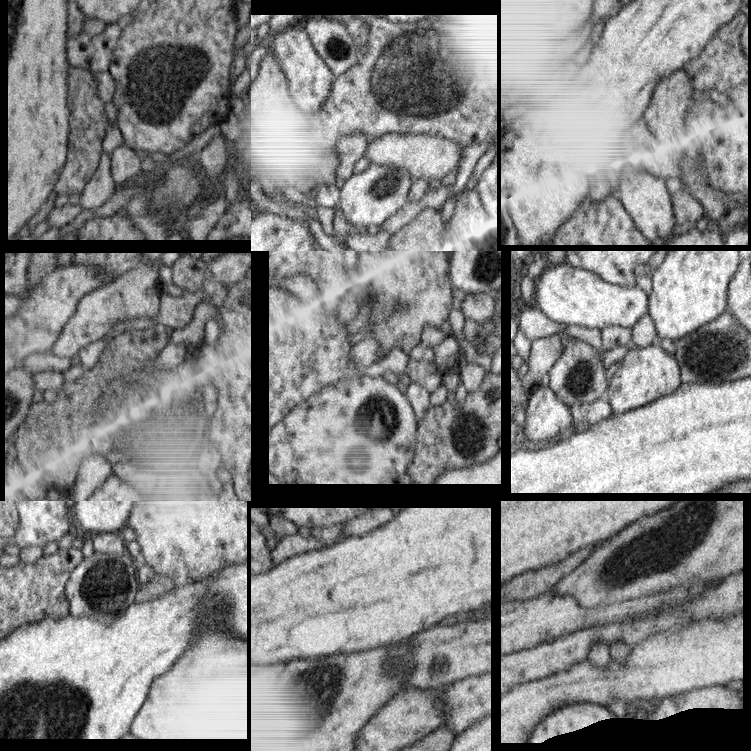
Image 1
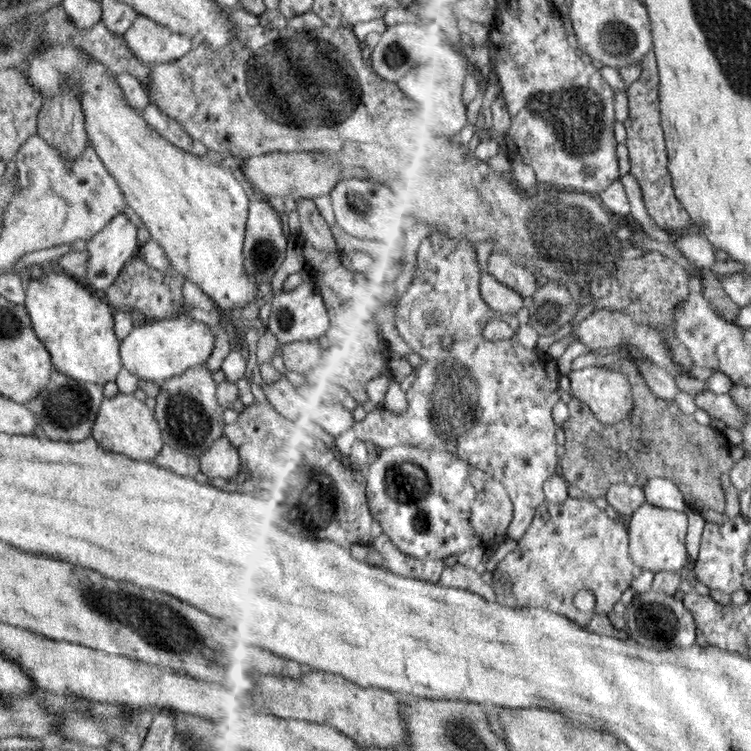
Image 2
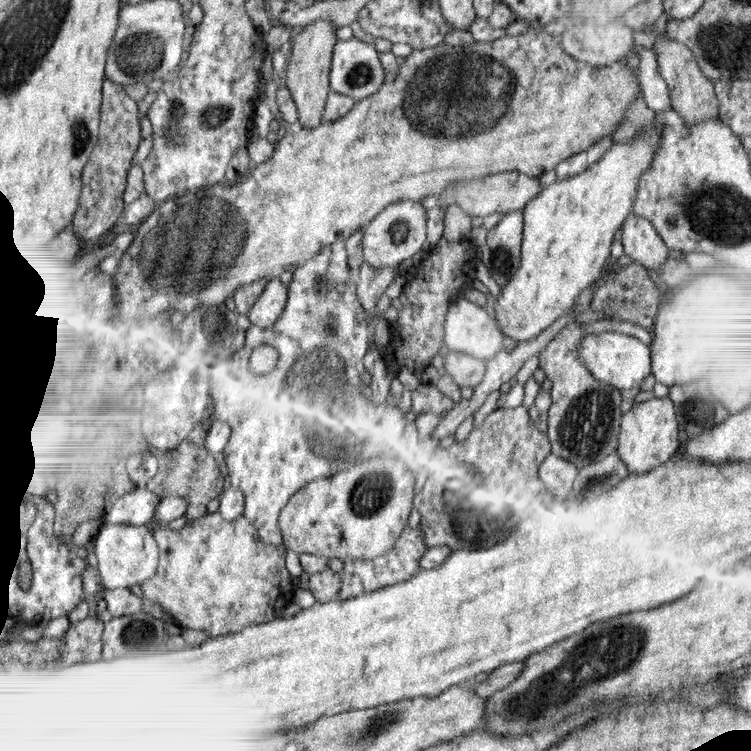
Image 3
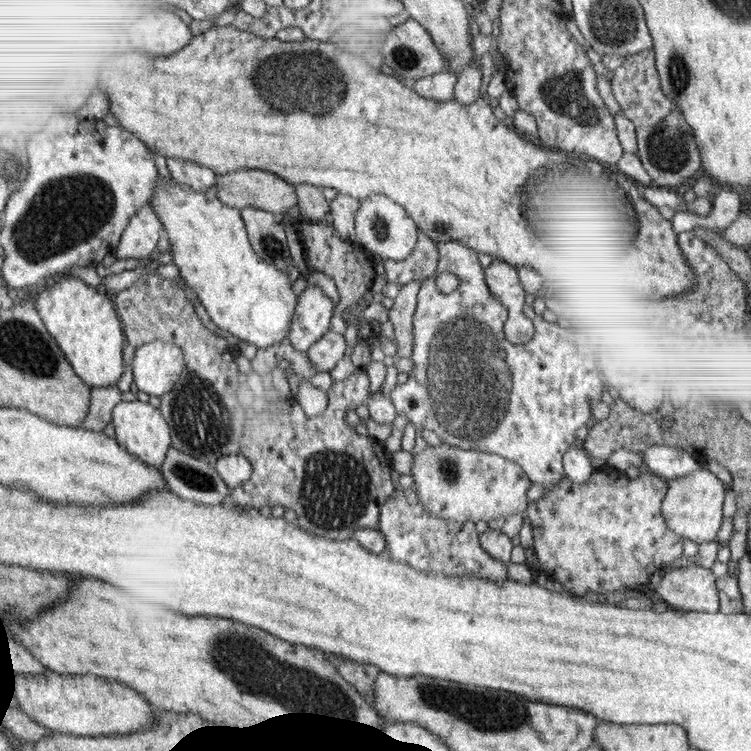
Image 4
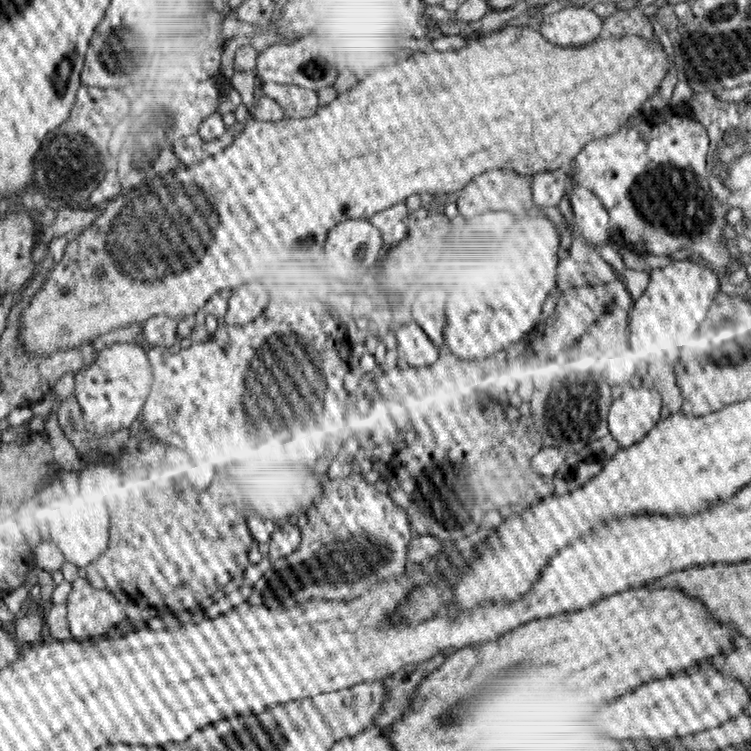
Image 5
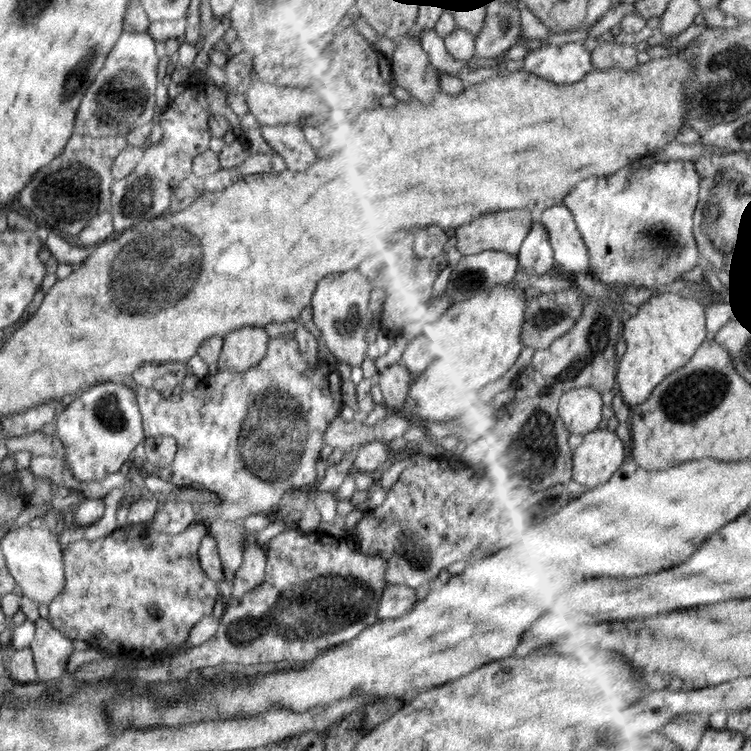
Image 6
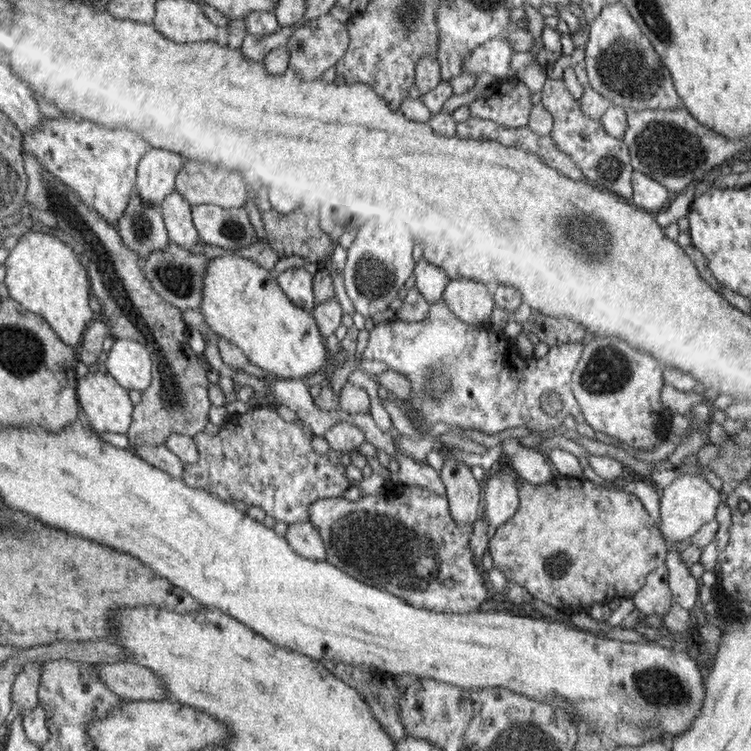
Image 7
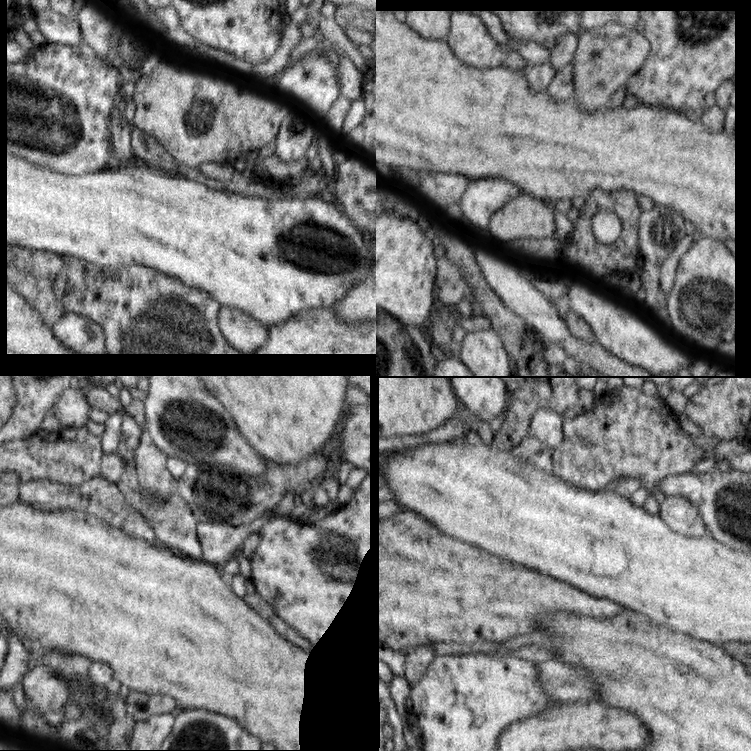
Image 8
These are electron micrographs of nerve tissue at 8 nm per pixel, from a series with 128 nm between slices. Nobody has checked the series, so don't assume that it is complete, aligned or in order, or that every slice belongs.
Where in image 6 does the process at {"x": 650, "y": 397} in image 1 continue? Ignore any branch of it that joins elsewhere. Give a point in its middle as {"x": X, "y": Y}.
{"x": 597, "y": 459}

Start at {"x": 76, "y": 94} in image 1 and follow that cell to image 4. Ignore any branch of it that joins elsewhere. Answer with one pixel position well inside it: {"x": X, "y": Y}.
{"x": 665, "y": 147}

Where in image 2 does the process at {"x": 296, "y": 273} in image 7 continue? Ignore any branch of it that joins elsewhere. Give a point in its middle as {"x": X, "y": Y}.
{"x": 299, "y": 316}

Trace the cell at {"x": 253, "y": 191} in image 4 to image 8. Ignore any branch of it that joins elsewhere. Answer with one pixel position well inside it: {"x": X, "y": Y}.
{"x": 522, "y": 218}

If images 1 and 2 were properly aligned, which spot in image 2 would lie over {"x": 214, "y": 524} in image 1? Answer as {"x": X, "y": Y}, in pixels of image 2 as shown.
{"x": 549, "y": 573}

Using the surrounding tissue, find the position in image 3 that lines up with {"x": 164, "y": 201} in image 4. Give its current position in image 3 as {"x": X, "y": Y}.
{"x": 608, "y": 197}

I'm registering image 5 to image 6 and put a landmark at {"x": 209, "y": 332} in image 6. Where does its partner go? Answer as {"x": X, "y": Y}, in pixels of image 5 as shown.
{"x": 219, "y": 290}

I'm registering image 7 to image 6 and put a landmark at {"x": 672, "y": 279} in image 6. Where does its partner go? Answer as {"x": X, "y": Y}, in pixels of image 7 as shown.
{"x": 43, "y": 227}

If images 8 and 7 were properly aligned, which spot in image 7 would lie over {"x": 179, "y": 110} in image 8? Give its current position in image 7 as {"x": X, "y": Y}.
{"x": 537, "y": 557}

